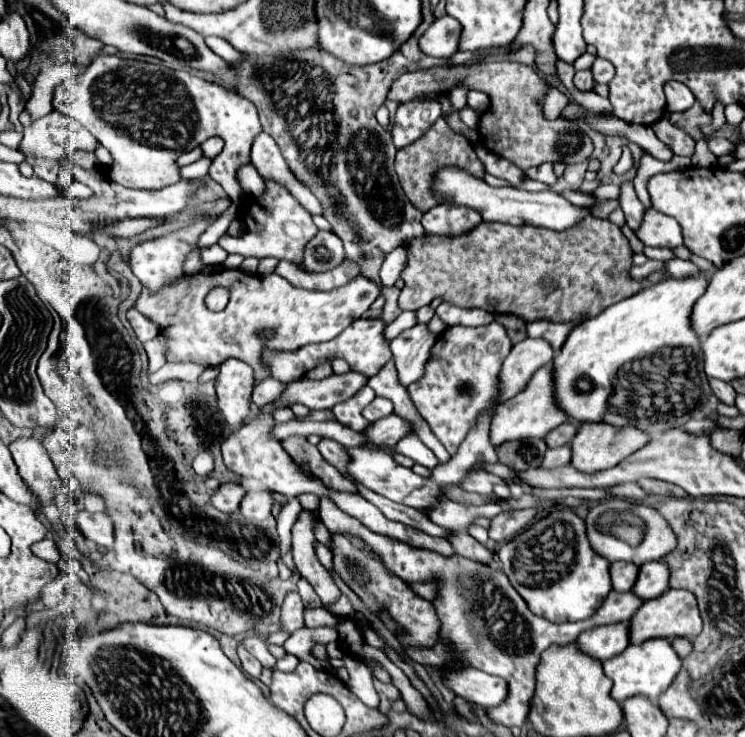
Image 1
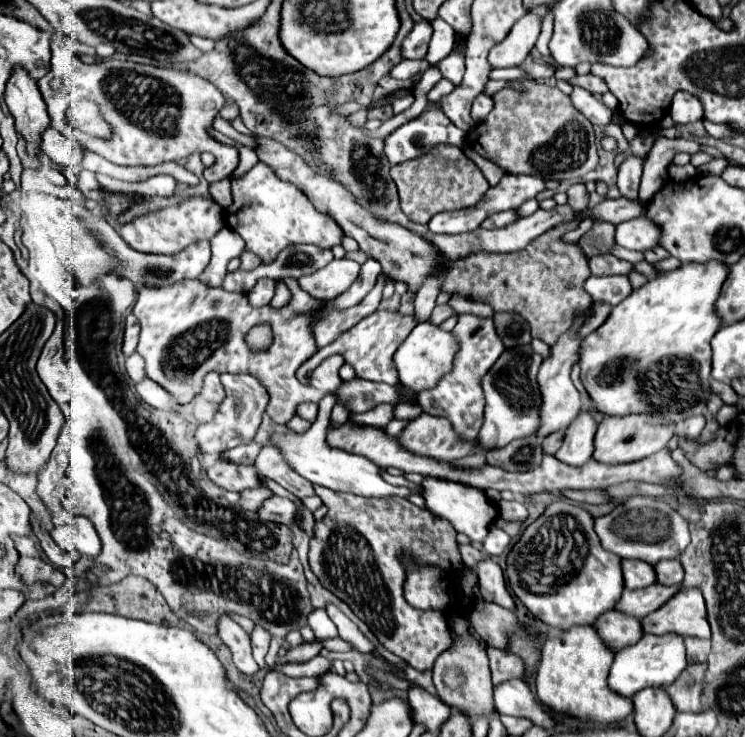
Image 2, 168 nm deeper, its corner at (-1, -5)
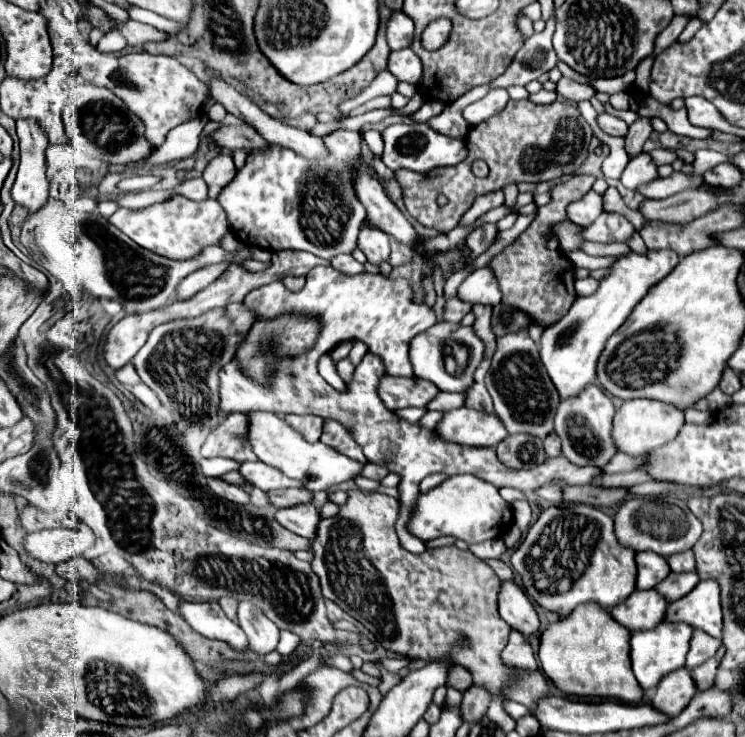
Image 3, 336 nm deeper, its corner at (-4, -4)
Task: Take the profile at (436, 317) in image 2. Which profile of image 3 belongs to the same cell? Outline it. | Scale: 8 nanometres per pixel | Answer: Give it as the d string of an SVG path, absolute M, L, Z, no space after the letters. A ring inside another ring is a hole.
M449 298L445 304L445 320L449 322L461 322L465 314L469 314L473 308L473 304L463 302L459 298Z

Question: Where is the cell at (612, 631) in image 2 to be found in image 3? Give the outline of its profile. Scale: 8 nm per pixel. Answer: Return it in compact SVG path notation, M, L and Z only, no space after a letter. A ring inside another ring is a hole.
M635 590L627 600L611 608L611 616L631 632L649 630L663 622L669 602L657 590Z

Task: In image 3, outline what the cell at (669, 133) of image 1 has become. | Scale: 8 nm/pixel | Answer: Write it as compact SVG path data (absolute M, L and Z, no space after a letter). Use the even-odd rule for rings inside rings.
M655 149L650 151L649 154L657 166L671 164L675 160L673 152L667 152L666 149Z

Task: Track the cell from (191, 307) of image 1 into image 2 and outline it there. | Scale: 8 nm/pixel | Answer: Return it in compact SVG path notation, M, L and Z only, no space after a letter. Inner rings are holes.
M368 259L362 265L360 277L354 281L354 287L348 289L350 293L342 293L330 301L314 299L310 293L302 291L302 287L294 278L283 279L292 293L292 299L284 309L274 309L272 305L254 309L248 303L248 297L244 293L226 291L222 287L208 287L198 279L178 281L168 287L142 285L138 291L136 305L132 309L132 313L140 319L140 325L142 325L140 343L136 351L146 361L146 375L152 381L160 383L166 391L170 391L178 403L190 401L200 391L204 383L204 375L210 371L248 373L254 379L258 379L270 395L270 401L266 405L266 415L274 423L286 425L294 417L296 413L294 407L298 403L302 401L318 403L326 393L332 393L336 387L334 383L334 385L326 385L326 391L316 391L310 385L302 385L294 377L296 369L318 351L314 331L312 331L316 313L320 309L344 311L358 305L360 297L364 299L368 291L372 291L380 273L382 273L380 263L374 259ZM262 321L272 323L274 343L268 351L250 351L244 343L244 335Z

